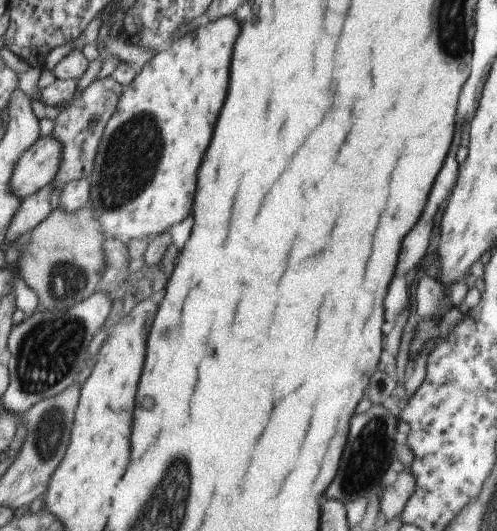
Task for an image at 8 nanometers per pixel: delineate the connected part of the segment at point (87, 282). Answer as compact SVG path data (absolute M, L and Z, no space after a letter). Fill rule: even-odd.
M91 205L80 211L59 207L31 232L28 250L21 259L21 270L27 284L37 292L40 308L71 308L100 290L107 272L106 239L109 238L106 238L104 224Z

